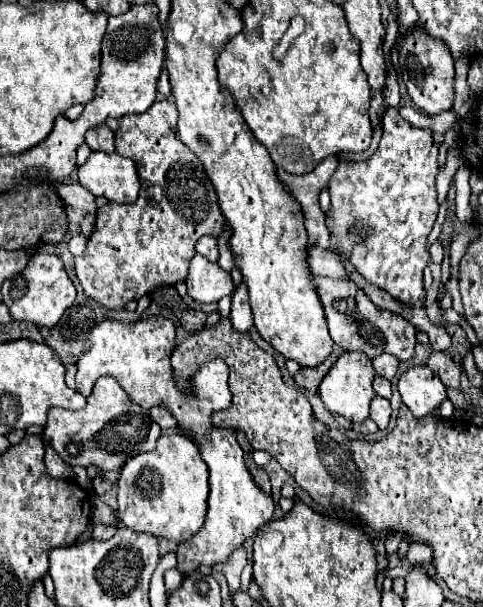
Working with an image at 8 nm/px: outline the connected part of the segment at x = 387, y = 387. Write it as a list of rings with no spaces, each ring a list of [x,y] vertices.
[[[375,376],[375,382],[373,382],[373,388],[375,388],[375,392],[379,394],[379,396],[383,396],[383,398],[391,398],[391,382],[387,380],[387,378],[381,378],[381,376]]]

